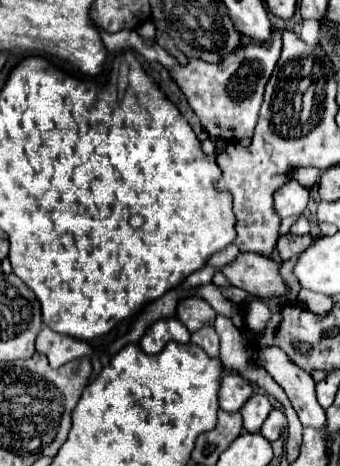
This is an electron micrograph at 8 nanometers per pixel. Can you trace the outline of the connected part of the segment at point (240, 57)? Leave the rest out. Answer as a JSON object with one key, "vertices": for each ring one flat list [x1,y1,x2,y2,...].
{"vertices":[[276,31,274,37,264,43,242,45,238,51,222,57,218,65,206,63,202,59,190,59,188,65,182,67,160,45,148,47,148,49,152,49,152,53,148,53,144,59,148,63,158,61,170,71,172,79,180,85,180,89,188,97,190,107,200,117,204,131,212,139,224,139,224,141,240,141,244,137,252,139,254,127,258,121,258,111,262,105,264,87,280,57,280,31]]}

